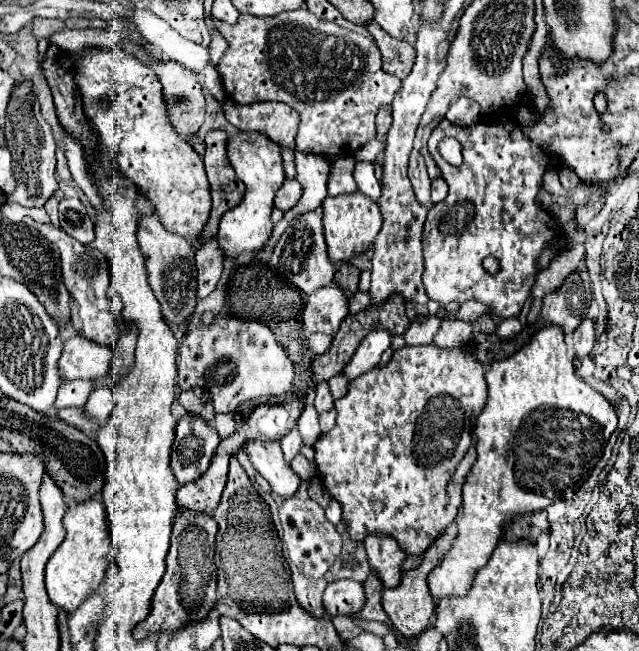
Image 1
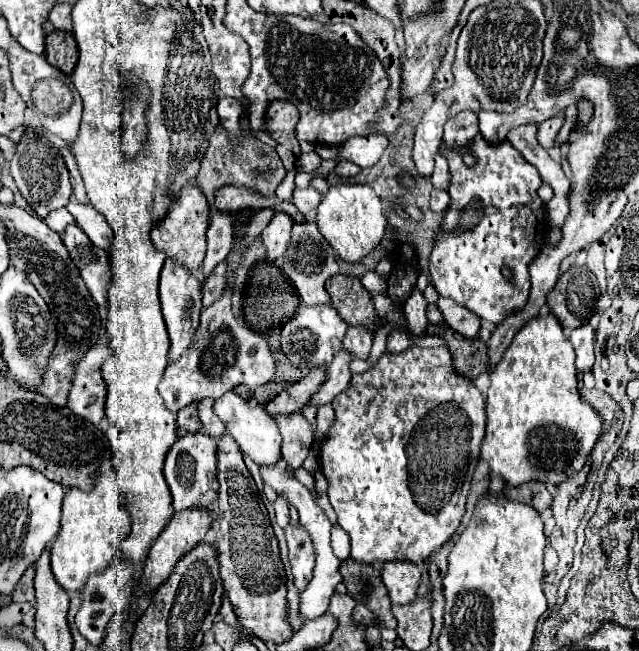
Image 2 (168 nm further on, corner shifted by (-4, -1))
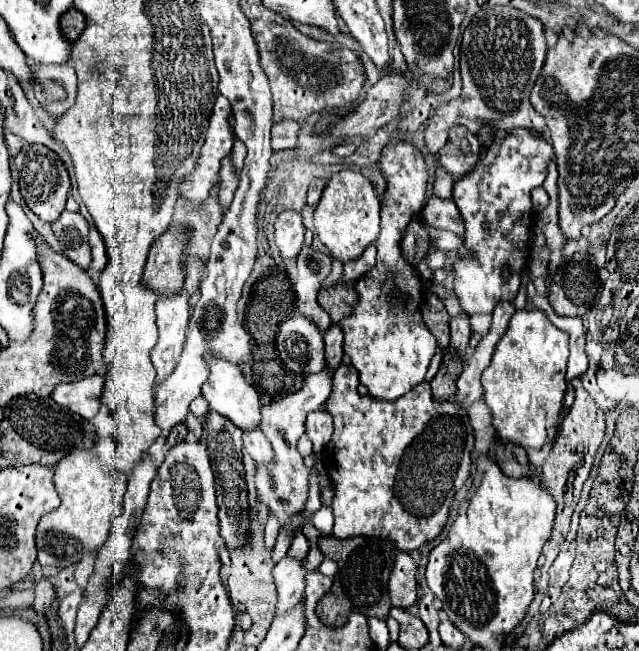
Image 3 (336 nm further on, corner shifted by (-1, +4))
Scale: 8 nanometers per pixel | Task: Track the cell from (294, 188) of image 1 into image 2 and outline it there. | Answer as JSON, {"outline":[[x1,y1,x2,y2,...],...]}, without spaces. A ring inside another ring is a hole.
{"outline":[[310,186,304,188,304,190,296,188,296,190,294,190,294,196,292,196,294,206,296,206,302,214,312,214,312,212,316,210,316,206,320,204,320,200,322,200,322,194,320,194,318,190,310,188]]}

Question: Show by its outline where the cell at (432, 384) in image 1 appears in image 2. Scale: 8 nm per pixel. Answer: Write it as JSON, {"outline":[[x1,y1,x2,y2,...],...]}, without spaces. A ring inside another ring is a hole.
{"outline":[[412,346,400,354,382,354,378,364,364,374,352,374,352,380,344,392,332,400,332,406,336,410,336,422,330,428,328,440,322,442,322,472,330,482,328,496,330,504,334,506,338,514,338,524,340,528,350,536,350,546,352,546,352,558,354,560,364,560,364,562,388,562,388,560,408,560,414,564,422,564,424,558,428,558,434,550,438,550,444,542,452,538,452,534,458,530,460,520,464,516,464,504,466,504,466,472,468,472,468,462,470,462,470,450,478,448,482,438,484,438,484,424,486,424,486,400,480,394,480,390,466,378,458,376,452,368,452,358,446,346,438,348,418,348]]}

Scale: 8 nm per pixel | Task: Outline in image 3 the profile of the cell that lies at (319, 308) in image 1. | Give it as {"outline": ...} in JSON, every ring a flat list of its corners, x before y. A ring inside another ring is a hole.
{"outline":[[305,315,287,317,277,333,279,359,299,375,309,375,325,367,325,341,317,323]]}

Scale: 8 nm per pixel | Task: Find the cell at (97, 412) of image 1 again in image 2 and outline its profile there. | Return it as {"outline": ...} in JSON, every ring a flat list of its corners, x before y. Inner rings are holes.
{"outline":[[98,342,90,348,84,358,76,364,76,376,72,382,72,390,68,394,68,408,76,412,76,416,88,420,90,424,98,424,104,418,106,410,106,384,100,376,100,368,110,356,110,348,104,342]]}

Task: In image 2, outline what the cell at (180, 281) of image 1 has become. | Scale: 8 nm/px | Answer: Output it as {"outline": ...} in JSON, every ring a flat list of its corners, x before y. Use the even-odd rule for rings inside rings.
{"outline":[[166,260,162,274,160,274,160,302,162,302,162,316,164,316,168,338,170,338,170,352,168,352,170,362,182,356,182,352,188,348,198,328,200,310,202,310,200,286,202,286,200,280,192,272,188,272,184,266,176,264,174,260]]}

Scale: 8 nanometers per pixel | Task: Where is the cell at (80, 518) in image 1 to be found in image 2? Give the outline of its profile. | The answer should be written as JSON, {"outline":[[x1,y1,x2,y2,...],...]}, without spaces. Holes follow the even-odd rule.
{"outline":[[104,462,92,478,94,488,90,492,68,488,62,506,62,526,50,546,54,578,68,592,82,590,90,574,106,570,130,528,130,516,124,508,124,492,120,492,116,468,112,468,112,462]]}

